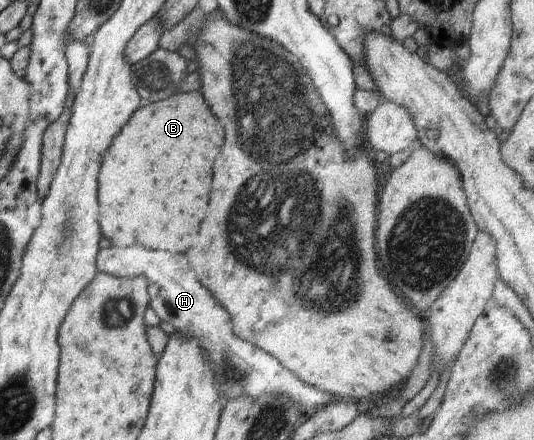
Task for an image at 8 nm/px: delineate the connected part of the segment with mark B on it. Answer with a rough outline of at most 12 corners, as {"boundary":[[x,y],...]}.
{"boundary":[[199,92],[140,106],[100,162],[115,246],[193,248],[223,124]]}

